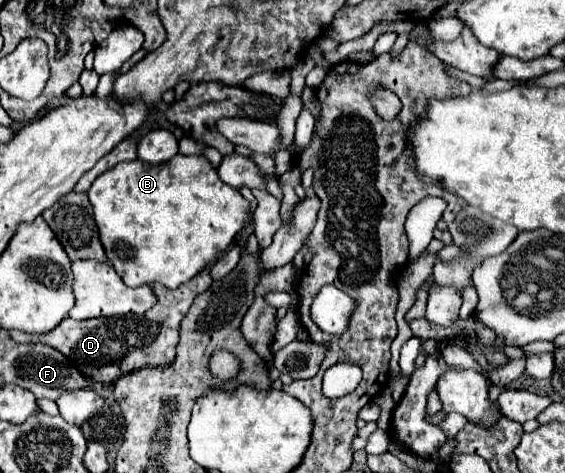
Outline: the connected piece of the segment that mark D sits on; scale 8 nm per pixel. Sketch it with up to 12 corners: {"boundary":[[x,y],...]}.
{"boundary":[[209,270],[153,284],[145,314],[73,320],[37,336],[95,382],[175,358]]}

